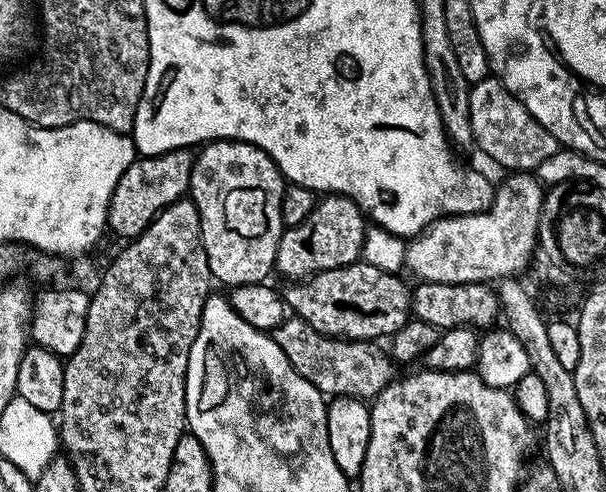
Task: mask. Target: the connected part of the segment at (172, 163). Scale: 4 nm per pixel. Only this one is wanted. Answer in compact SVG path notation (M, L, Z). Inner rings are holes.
M176 148L158 156L138 155L137 159L123 170L111 198L105 215L105 227L110 233L121 239L121 242L134 240L159 213L167 206L182 199L190 191L191 170L195 152L193 148Z

